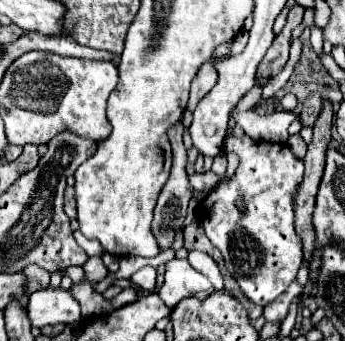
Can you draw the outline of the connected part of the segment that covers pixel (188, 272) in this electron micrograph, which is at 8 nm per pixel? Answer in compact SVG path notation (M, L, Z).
M172 259L166 263L164 283L158 291L158 297L168 305L174 307L184 297L196 297L206 299L214 287L208 283L208 279L198 273L188 259Z

